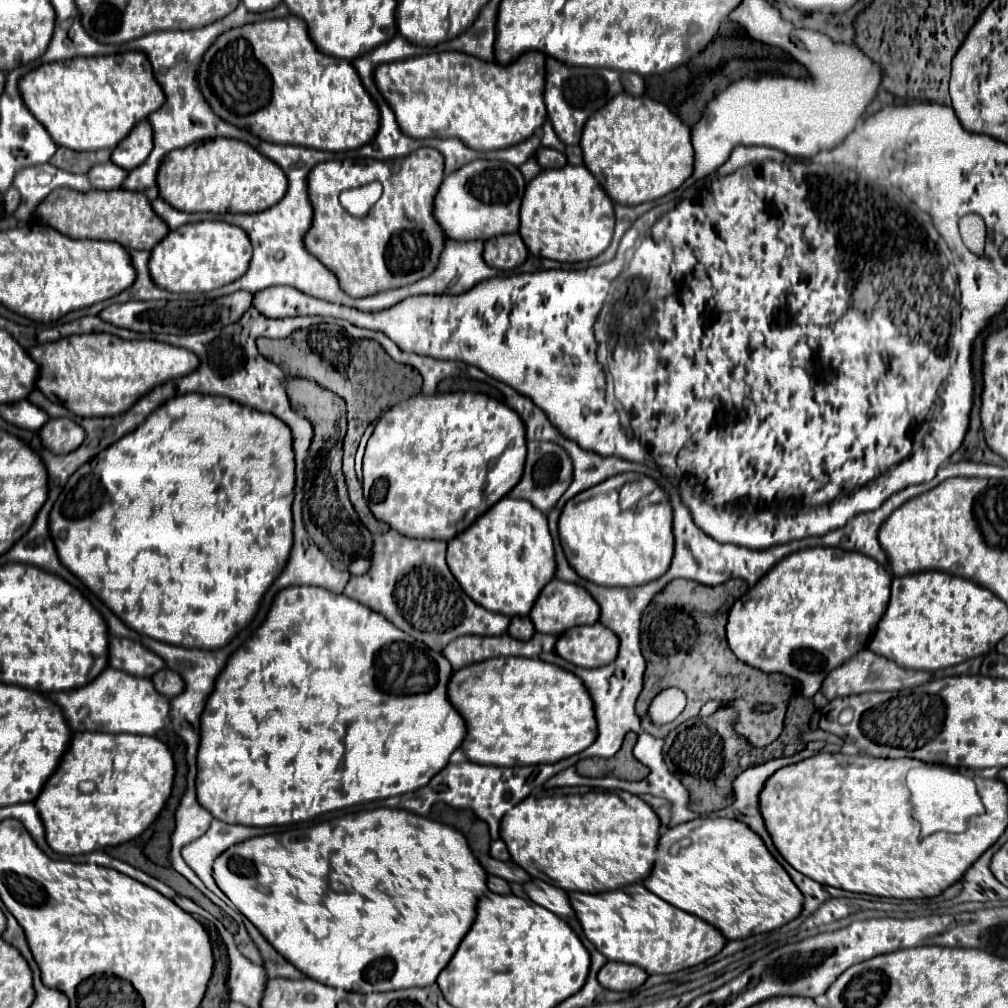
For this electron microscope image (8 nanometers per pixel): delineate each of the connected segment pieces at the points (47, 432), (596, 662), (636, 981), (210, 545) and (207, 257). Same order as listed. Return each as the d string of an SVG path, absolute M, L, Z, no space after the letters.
M59 417L59 419L49 419L39 429L39 437L43 447L47 447L57 455L63 455L63 453L71 453L83 443L85 431L75 421L67 417Z
M579 625L567 629L557 637L555 653L579 667L603 667L617 657L617 635L607 627L595 625Z
M607 961L607 965L601 967L597 975L597 981L611 991L633 991L639 985L643 985L645 979L647 979L647 973L637 965L615 963L615 961Z
M187 393L165 401L165 405L161 405L161 409L153 409L153 413L149 413L149 417L145 417L145 421L137 425L129 437L121 437L121 441L115 441L109 445L109 449L97 453L93 461L81 465L81 469L77 469L63 485L49 513L49 533L57 545L57 557L61 557L61 565L65 565L91 593L95 593L129 629L141 635L151 639L175 637L175 641L167 639L167 643L197 649L219 649L227 645L241 629L251 623L263 593L277 579L289 559L293 545L291 503L295 487L295 455L291 441L291 429L281 419L233 403L225 397Z
M203 221L169 231L151 251L149 273L157 287L173 293L205 293L239 279L251 259L253 247L247 233L225 221Z

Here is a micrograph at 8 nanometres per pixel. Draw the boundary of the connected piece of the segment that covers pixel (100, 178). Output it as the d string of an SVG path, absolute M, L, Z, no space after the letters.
M103 163L103 165L93 165L87 173L89 183L95 189L115 189L121 187L123 179L125 179L127 171L121 171L117 165L113 163Z

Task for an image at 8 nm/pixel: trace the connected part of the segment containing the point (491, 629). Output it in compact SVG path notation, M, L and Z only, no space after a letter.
M395 529L375 535L369 571L359 577L351 577L343 595L381 613L385 619L393 621L397 629L409 633L433 651L443 651L449 641L461 635L507 633L507 615L483 609L459 587L445 563L445 549L445 541L411 539Z

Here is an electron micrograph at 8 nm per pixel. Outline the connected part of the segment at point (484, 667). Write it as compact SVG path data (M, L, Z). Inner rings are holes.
M499 657L451 673L447 697L461 713L467 735L461 743L471 763L515 767L555 763L587 749L597 735L593 701L577 677L541 659Z

